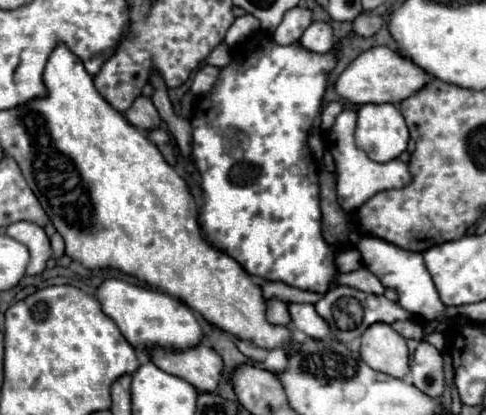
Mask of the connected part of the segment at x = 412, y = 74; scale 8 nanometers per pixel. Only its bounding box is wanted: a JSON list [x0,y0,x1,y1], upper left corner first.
[334,47,432,105]

